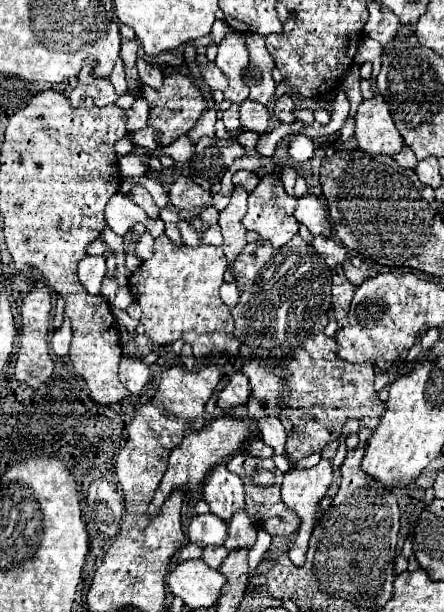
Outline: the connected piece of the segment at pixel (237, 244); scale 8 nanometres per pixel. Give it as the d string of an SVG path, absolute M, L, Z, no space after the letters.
M236 187L230 199L230 205L224 211L220 211L218 225L224 237L222 249L230 261L230 269L232 269L232 261L236 259L236 255L240 255L240 251L246 245L246 237L244 237L246 229L242 225L242 217L246 213L246 199L248 199L248 193L242 187Z

